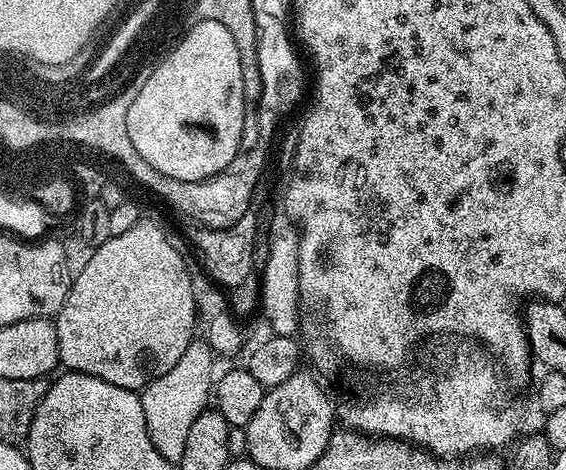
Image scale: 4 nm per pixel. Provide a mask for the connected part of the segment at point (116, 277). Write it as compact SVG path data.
M142 220L138 224L134 224L134 228L122 232L122 236L108 238L106 244L95 247L89 254L92 255L85 260L84 267L80 271L78 269L75 271L66 300L59 303L60 315L55 315L54 318L56 331L58 332L58 352L60 353L61 363L69 371L77 374L89 374L95 378L101 378L110 384L118 384L118 388L126 388L137 392L143 391L144 387L151 384L155 378L166 376L166 372L170 372L170 368L174 368L174 364L178 364L178 360L182 360L182 352L186 352L186 348L194 340L194 335L197 333L197 310L195 308L194 292L191 291L190 286L191 278L187 274L188 262L176 251L176 246L168 239L167 232L158 223L148 222L148 220Z

